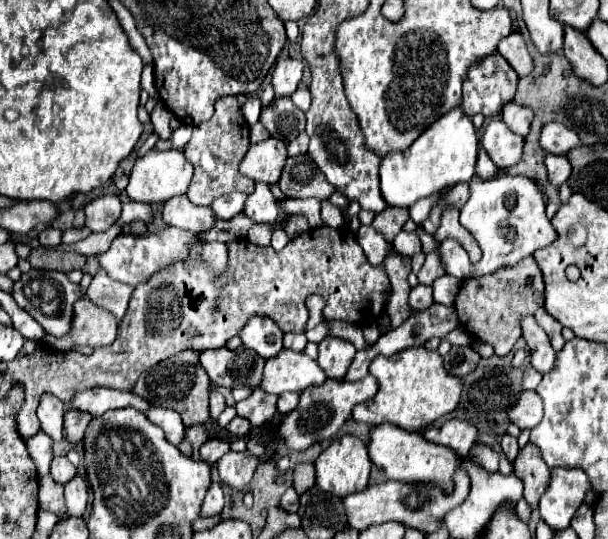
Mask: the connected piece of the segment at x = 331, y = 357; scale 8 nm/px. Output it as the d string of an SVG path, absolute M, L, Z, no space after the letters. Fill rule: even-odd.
M330 335L318 345L318 365L328 377L342 379L354 359L354 353L356 347L350 341Z

